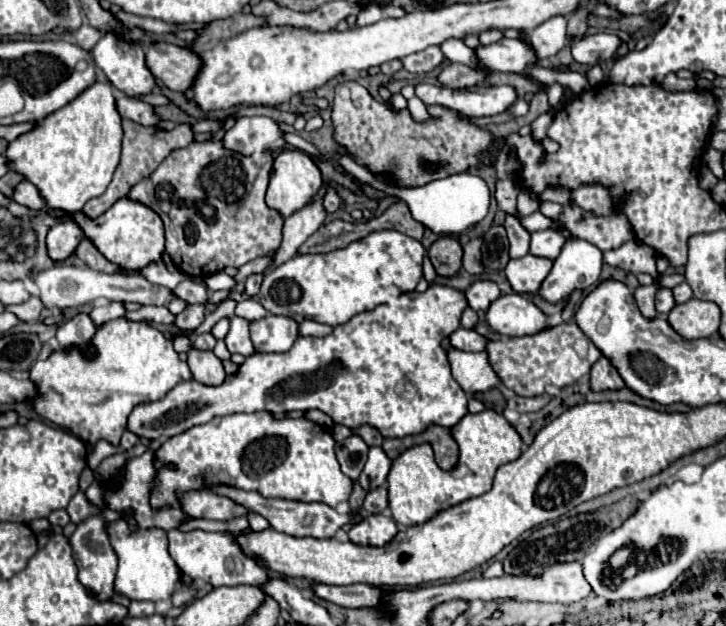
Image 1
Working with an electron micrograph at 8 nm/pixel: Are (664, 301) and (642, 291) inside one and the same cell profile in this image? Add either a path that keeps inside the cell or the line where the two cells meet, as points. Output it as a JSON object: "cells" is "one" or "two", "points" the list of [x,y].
{"cells":"two","points":[[659,286],[655,296],[655,308],[657,309],[659,316]]}

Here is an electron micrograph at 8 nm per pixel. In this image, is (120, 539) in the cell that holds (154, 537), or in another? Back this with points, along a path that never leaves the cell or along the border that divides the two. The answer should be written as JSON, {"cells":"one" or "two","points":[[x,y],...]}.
{"cells":"one","points":[[149,555]]}

